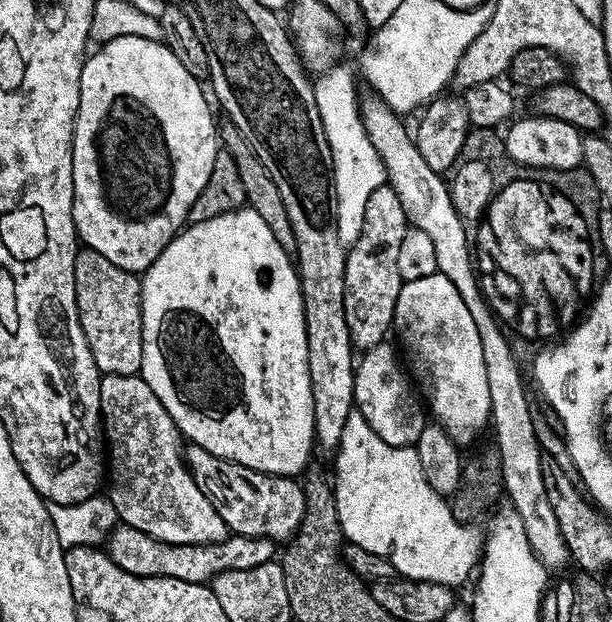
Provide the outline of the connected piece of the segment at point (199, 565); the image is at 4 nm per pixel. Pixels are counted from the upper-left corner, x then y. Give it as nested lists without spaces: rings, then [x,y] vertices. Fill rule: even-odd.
[[[119,525],[115,527],[108,540],[108,554],[120,569],[133,575],[144,577],[168,577],[189,583],[209,584],[220,573],[228,573],[234,569],[256,569],[256,565],[264,565],[275,558],[275,540],[251,535],[231,534],[220,543],[201,543],[200,545],[184,545],[183,543],[165,543],[153,539],[148,533],[137,531],[134,527]]]

